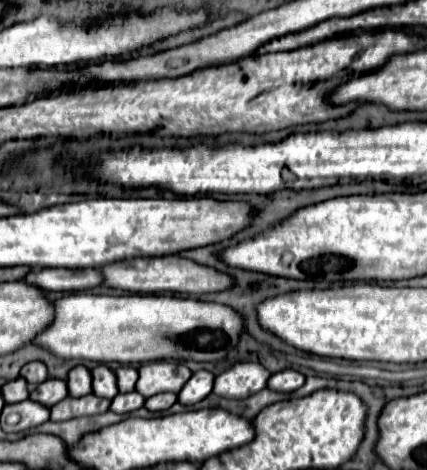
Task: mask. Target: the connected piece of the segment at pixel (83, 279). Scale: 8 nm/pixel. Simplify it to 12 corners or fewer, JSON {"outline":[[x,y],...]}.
{"outline":[[98,268],[32,270],[24,280],[52,292],[102,284]]}

